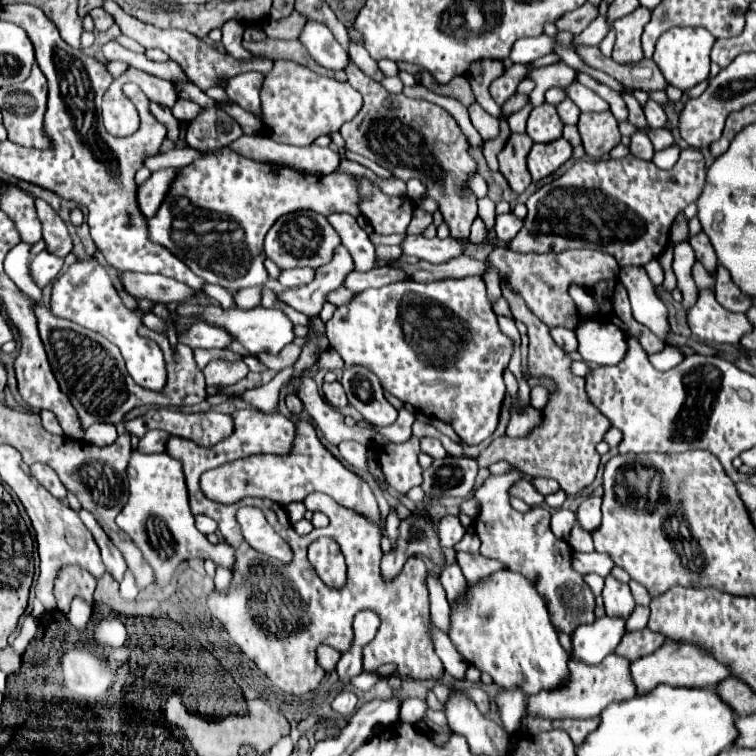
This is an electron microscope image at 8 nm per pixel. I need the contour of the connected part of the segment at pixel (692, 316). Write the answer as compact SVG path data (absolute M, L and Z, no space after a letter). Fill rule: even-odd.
M711 288L699 290L697 302L687 310L687 326L691 328L691 332L701 338L707 344L739 344L741 336L747 334L751 330L751 324L747 320L745 314L735 314L725 310L717 300Z

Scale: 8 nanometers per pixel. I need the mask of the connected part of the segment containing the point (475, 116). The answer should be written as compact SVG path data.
M473 102L469 106L469 116L471 116L471 122L473 122L473 126L477 128L477 132L481 134L483 140L489 140L489 136L499 132L499 120L493 118L491 114L487 114L477 102Z

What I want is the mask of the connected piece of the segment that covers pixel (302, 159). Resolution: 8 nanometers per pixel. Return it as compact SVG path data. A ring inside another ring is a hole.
M267 134L241 136L231 144L231 148L257 162L289 166L311 174L331 174L341 164L339 152L331 148L321 148L317 144L311 146L279 144L271 140Z

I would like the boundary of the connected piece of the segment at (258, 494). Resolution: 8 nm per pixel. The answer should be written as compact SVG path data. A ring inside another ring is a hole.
M297 420L297 438L293 442L293 450L287 454L257 454L257 456L245 456L235 462L223 464L219 468L213 468L201 476L201 490L203 494L221 504L235 504L247 496L253 498L269 498L277 502L279 506L287 506L291 502L303 502L307 494L311 492L323 492L331 496L337 504L355 510L357 514L369 518L379 530L383 530L381 512L377 506L377 500L369 488L369 484L345 468L317 438L315 426L309 420Z

